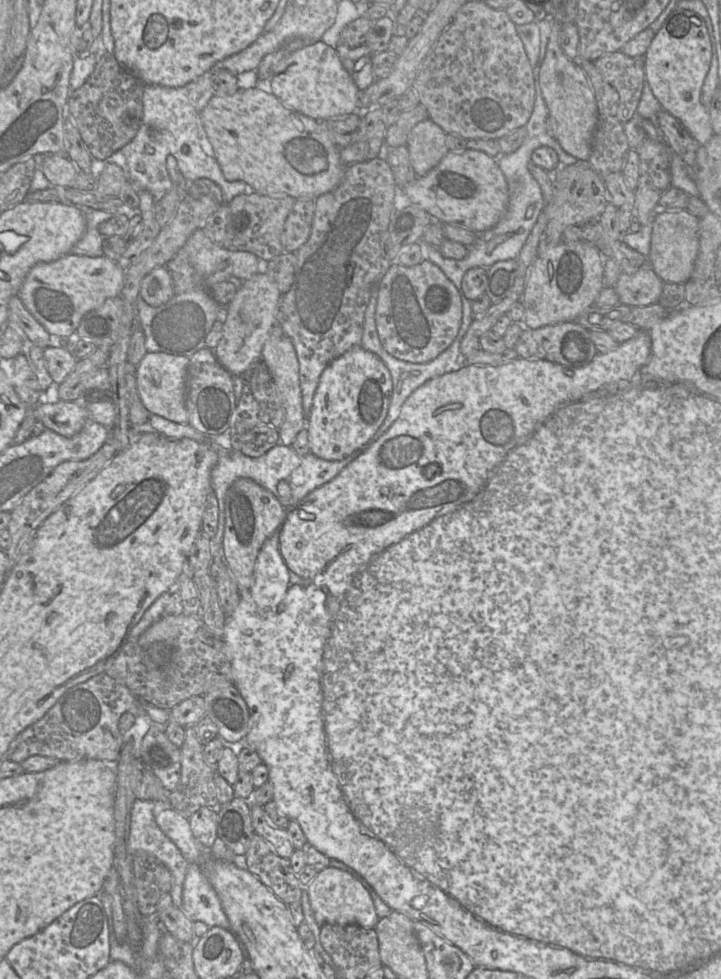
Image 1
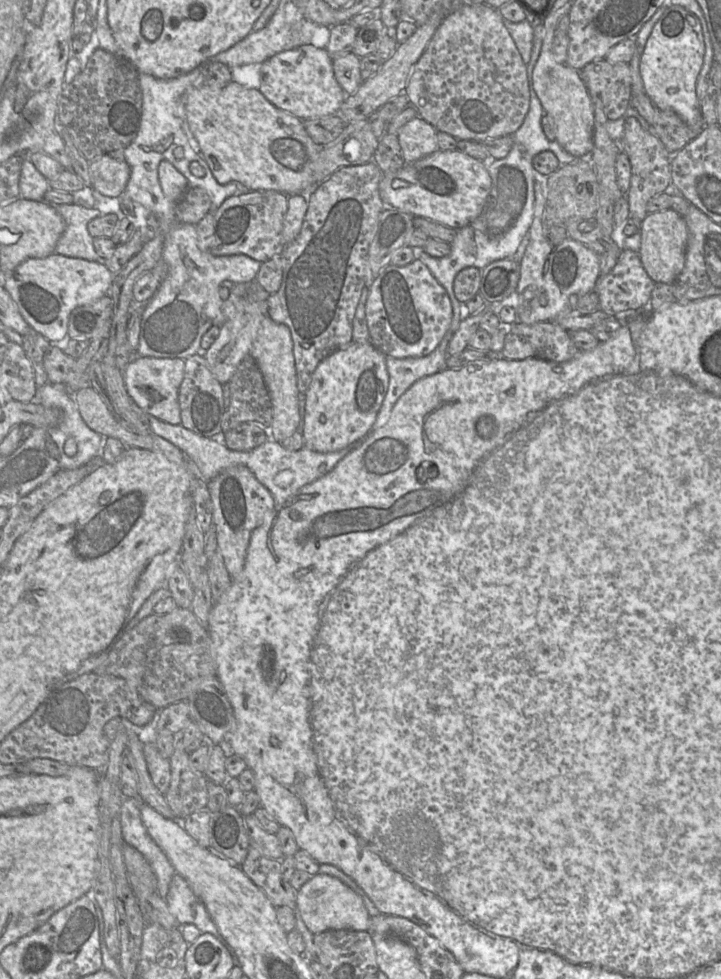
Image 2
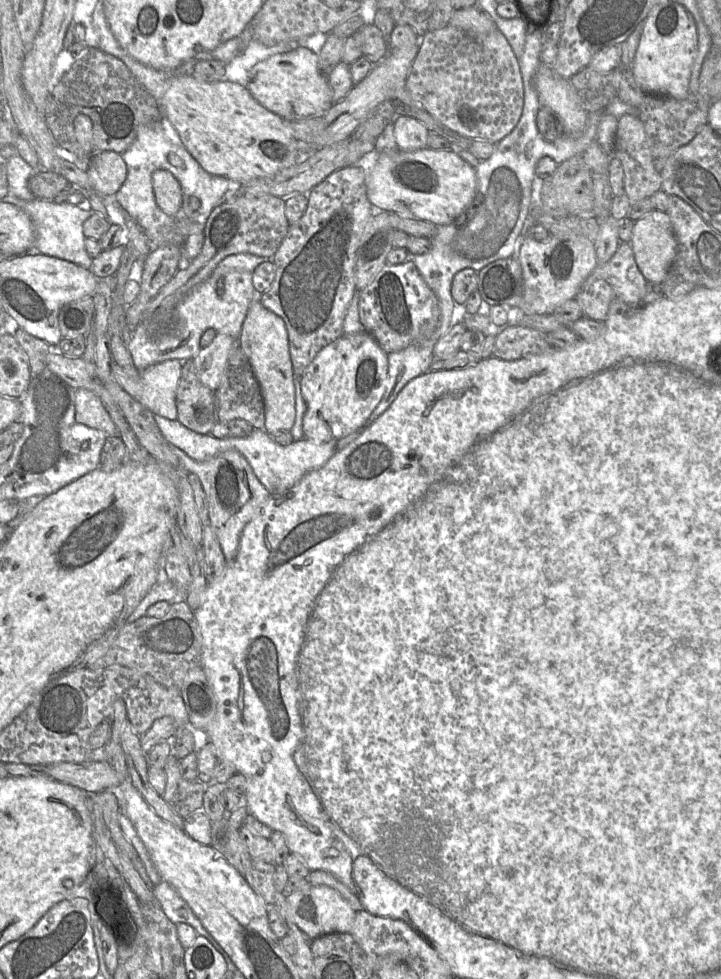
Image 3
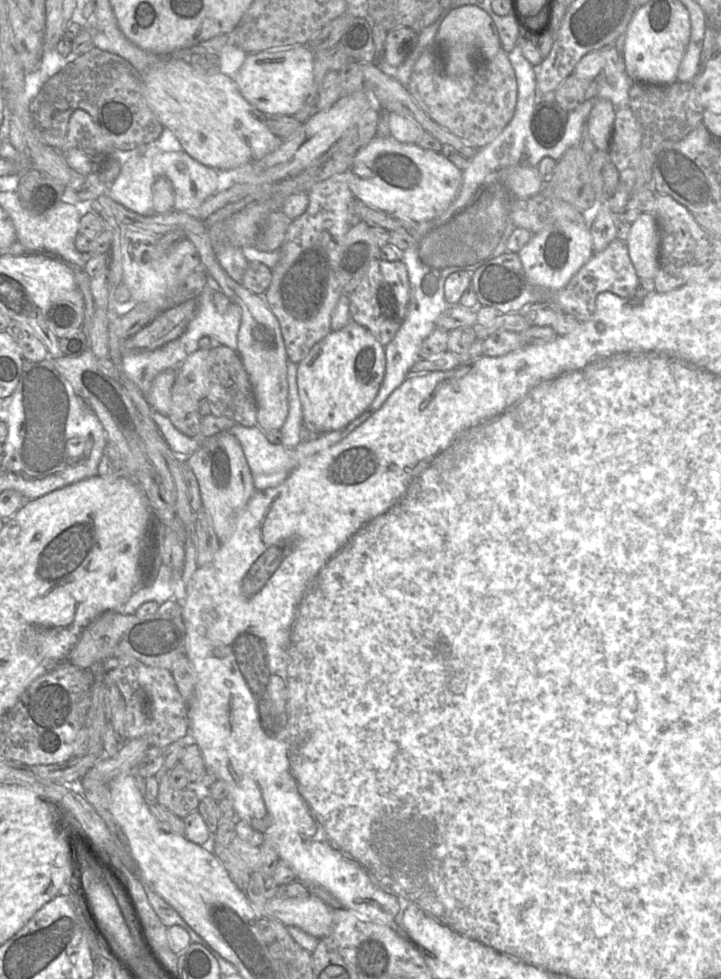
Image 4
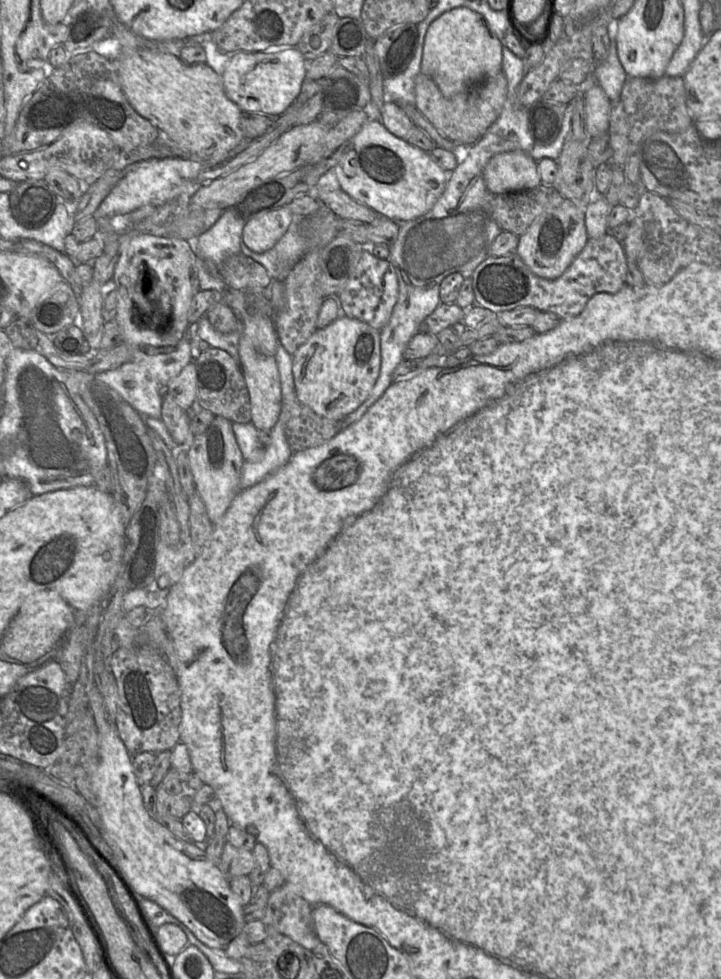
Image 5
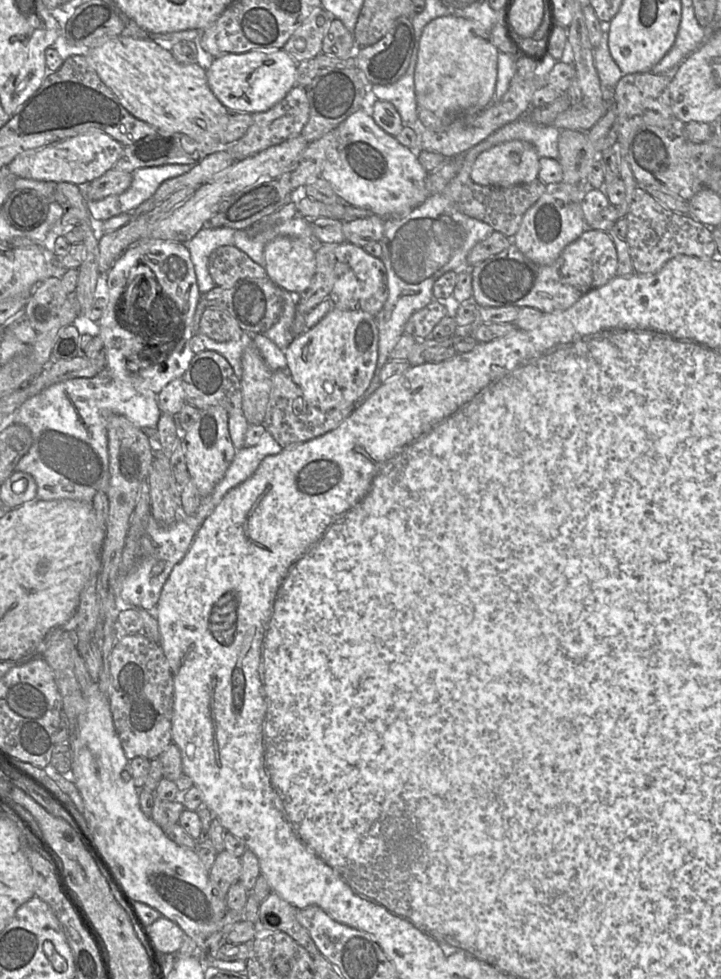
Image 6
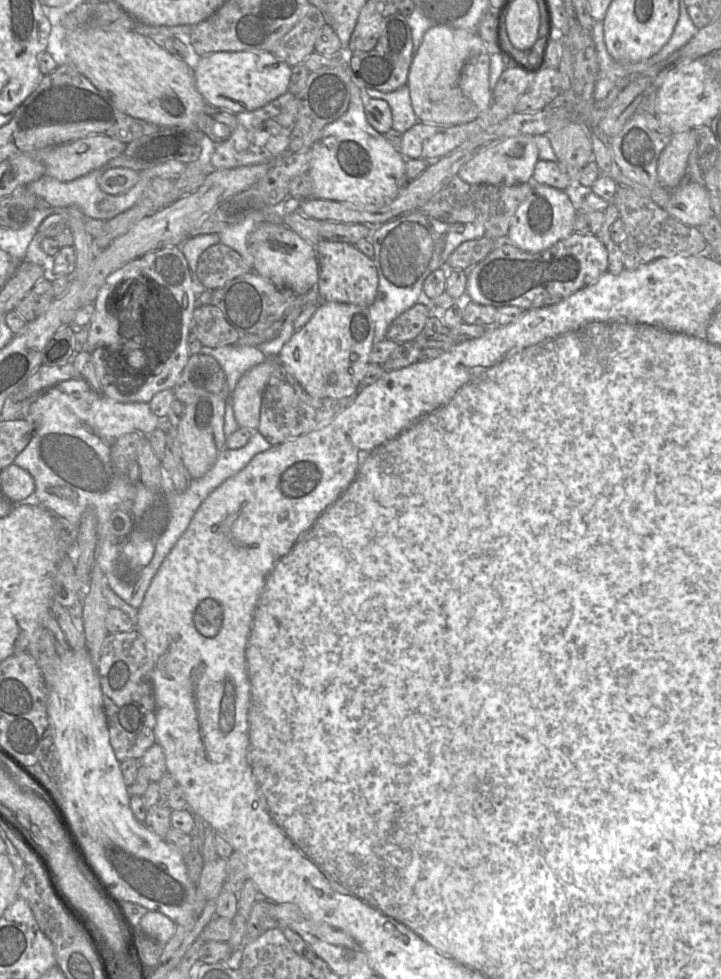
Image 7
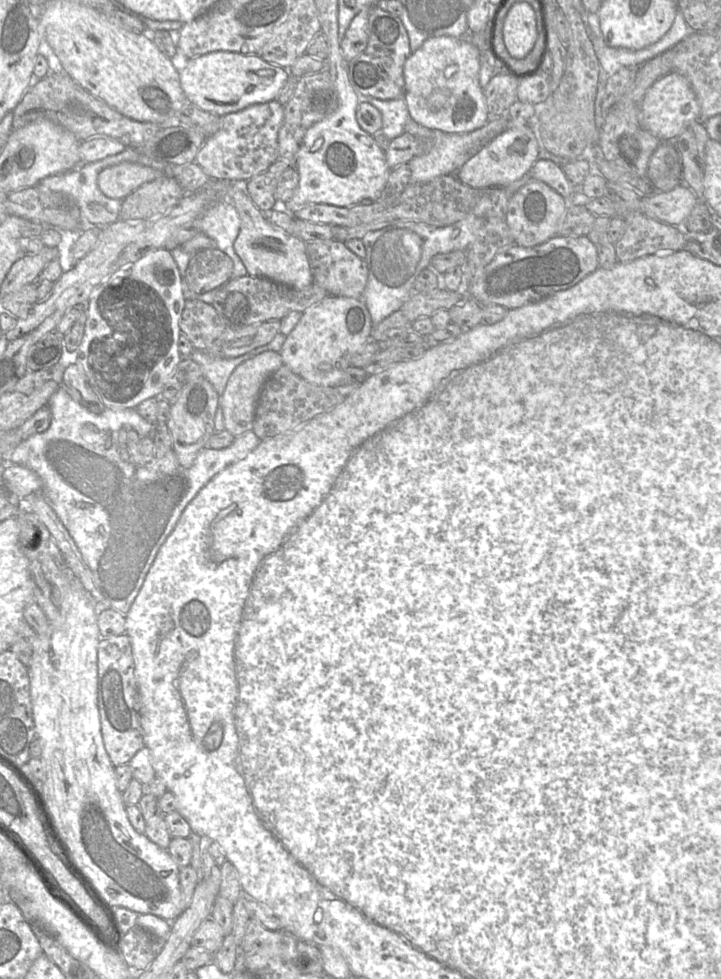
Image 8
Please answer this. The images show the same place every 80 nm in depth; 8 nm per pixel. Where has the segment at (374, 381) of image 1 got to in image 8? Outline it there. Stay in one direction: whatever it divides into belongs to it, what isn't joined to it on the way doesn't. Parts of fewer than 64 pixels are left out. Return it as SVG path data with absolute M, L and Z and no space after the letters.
M327 295L302 312L295 328L286 335L280 350L283 365L308 382L334 387L342 384L342 374L350 358L371 340L372 321L363 298Z

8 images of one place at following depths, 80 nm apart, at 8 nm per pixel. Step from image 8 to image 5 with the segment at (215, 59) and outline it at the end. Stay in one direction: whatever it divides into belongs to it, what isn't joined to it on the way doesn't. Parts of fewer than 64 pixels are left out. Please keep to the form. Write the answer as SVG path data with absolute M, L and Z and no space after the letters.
M297 48L284 51L238 52L229 60L223 79L227 97L243 112L279 116L297 100L306 79L306 60Z

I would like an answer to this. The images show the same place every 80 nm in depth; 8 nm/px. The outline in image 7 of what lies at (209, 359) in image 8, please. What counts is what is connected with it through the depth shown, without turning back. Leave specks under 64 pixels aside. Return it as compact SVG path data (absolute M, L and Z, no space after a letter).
M227 345L215 348L202 346L200 353L210 355L218 361L231 392L243 374L253 366L264 362L268 357L257 346L247 345Z

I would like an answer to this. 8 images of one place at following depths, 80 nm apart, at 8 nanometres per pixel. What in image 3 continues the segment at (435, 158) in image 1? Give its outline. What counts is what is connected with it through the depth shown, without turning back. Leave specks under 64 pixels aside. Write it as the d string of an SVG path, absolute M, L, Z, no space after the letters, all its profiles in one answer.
M397 115L393 121L396 144L400 151L411 152L427 147L430 131L417 119Z

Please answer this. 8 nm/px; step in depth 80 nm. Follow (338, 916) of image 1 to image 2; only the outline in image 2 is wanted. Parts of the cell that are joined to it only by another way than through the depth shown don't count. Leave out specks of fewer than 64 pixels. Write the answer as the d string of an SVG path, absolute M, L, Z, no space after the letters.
M317 873L297 893L296 907L307 929L313 934L329 930L367 931L370 915L363 899L338 878Z

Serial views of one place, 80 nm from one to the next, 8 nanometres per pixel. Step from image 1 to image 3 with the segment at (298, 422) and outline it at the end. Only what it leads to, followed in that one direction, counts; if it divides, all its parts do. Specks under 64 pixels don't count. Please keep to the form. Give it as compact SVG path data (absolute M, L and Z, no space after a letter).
M255 299L243 322L238 346L247 356L260 385L265 406L264 430L268 434L290 432L296 417L295 373L289 352L288 332L283 319L265 308L260 299Z

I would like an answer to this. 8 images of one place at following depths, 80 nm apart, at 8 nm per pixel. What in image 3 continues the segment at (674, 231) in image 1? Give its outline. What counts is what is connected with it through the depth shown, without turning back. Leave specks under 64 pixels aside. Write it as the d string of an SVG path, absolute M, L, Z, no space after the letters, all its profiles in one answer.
M654 209L636 220L630 245L645 279L652 283L662 283L677 250L668 214Z

